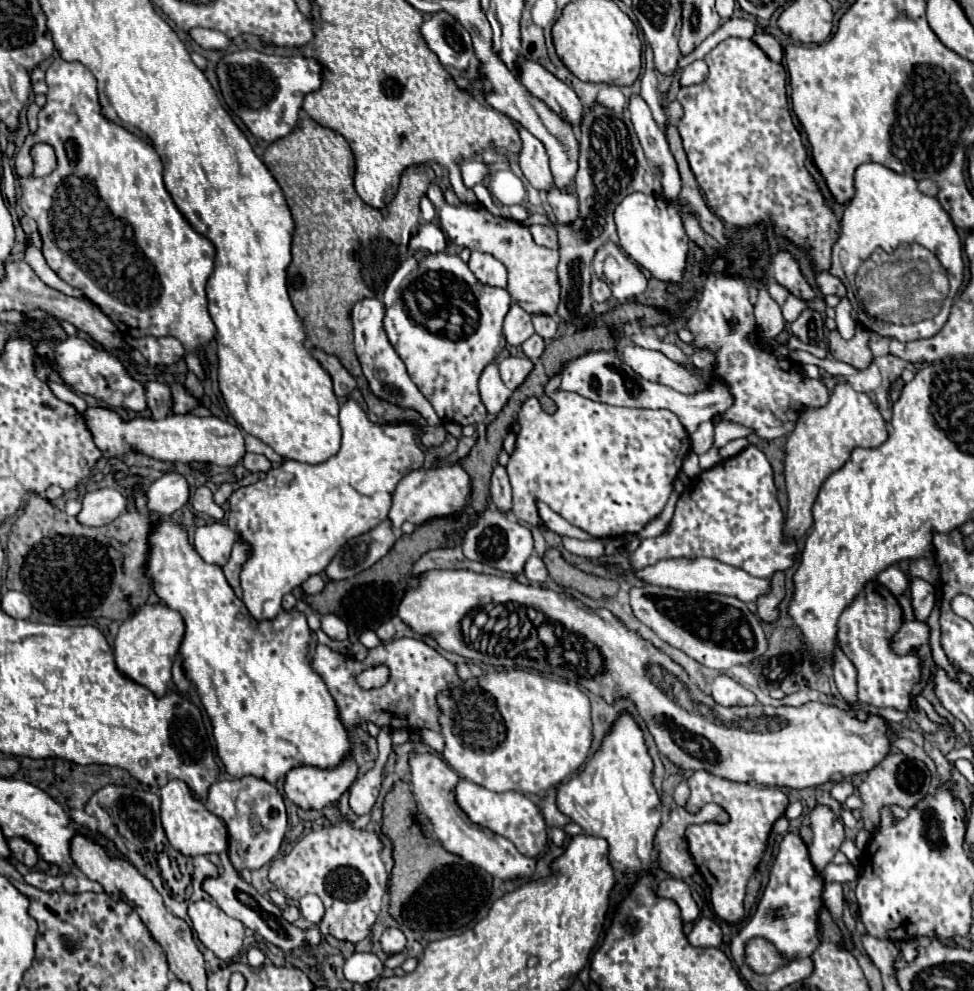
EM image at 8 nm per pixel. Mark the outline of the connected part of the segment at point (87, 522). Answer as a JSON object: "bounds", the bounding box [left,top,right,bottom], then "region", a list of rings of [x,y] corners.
{"bounds":[76,488,126,526],"region":[[[100,488],[88,492],[82,500],[82,512],[76,516],[84,526],[106,526],[126,512],[126,496],[118,488]]]}

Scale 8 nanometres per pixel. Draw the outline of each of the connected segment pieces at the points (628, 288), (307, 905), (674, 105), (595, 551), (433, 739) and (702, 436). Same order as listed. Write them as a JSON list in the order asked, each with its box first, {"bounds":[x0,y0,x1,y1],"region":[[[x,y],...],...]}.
[{"bounds":[592,242,646,302],"region":[[[606,242],[596,250],[592,268],[600,280],[604,280],[618,302],[636,298],[646,290],[646,278],[640,268],[626,258],[616,242]]]},{"bounds":[298,894,324,924],"region":[[[306,894],[298,904],[300,904],[300,914],[308,922],[318,924],[322,920],[322,916],[324,916],[324,904],[322,904],[322,900],[316,894]]]},{"bounds":[666,100,682,126],"region":[[[672,100],[672,102],[666,104],[666,116],[670,118],[670,122],[672,122],[674,126],[678,124],[678,120],[680,120],[680,116],[682,116],[682,106],[680,106],[678,100]]]},{"bounds":[562,538,604,560],"region":[[[562,538],[564,548],[576,556],[588,558],[588,560],[598,560],[604,556],[604,542],[600,538],[592,538],[592,540],[576,540],[576,538]]]},{"bounds":[420,730,444,754],"region":[[[422,730],[420,736],[422,736],[422,740],[424,740],[430,748],[436,750],[436,754],[442,754],[442,752],[444,752],[444,736],[442,736],[442,734],[430,732],[430,730]]]},{"bounds":[690,422,714,456],"region":[[[702,422],[702,426],[698,426],[698,430],[690,436],[690,446],[698,456],[708,452],[714,446],[714,426],[712,426],[712,422]]]}]

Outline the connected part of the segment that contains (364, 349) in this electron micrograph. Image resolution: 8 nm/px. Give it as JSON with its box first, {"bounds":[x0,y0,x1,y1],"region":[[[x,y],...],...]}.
{"bounds":[352,298,442,426],"region":[[[364,298],[360,302],[356,302],[354,310],[352,310],[352,326],[354,326],[354,344],[356,344],[356,356],[362,364],[362,372],[370,382],[372,392],[386,402],[392,402],[396,406],[402,408],[414,408],[420,412],[420,416],[430,424],[430,426],[438,426],[442,420],[438,418],[438,414],[434,412],[432,404],[420,394],[420,390],[416,388],[416,384],[410,380],[404,362],[400,360],[400,356],[396,354],[396,350],[392,348],[386,330],[384,330],[384,312],[386,306],[382,300],[378,298]]]}

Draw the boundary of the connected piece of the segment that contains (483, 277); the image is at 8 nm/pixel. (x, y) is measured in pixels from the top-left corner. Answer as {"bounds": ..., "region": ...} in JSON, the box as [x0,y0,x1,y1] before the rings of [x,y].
{"bounds":[468,252,506,288],"region":[[[472,252],[468,266],[480,282],[506,288],[506,268],[494,256],[484,252]]]}

